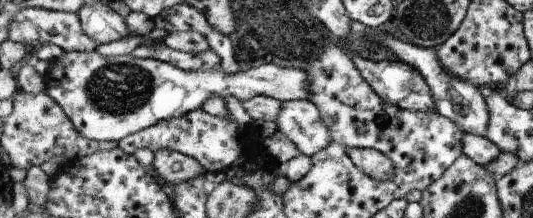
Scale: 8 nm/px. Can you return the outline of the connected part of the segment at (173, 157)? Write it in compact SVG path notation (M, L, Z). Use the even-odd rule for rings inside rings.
M167 148L156 153L153 166L160 177L169 184L191 181L201 175L205 176L207 172L194 157Z

